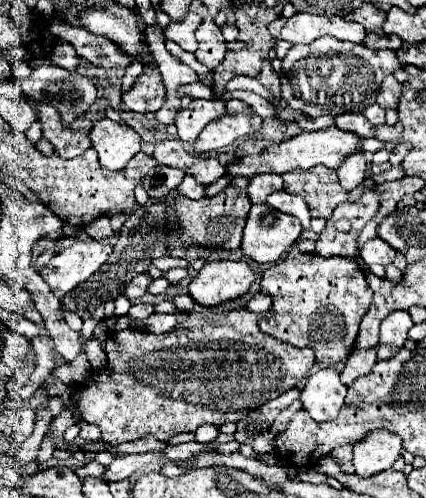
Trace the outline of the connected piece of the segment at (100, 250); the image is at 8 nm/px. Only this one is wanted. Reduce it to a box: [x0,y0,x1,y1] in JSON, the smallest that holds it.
[39,241,113,297]

